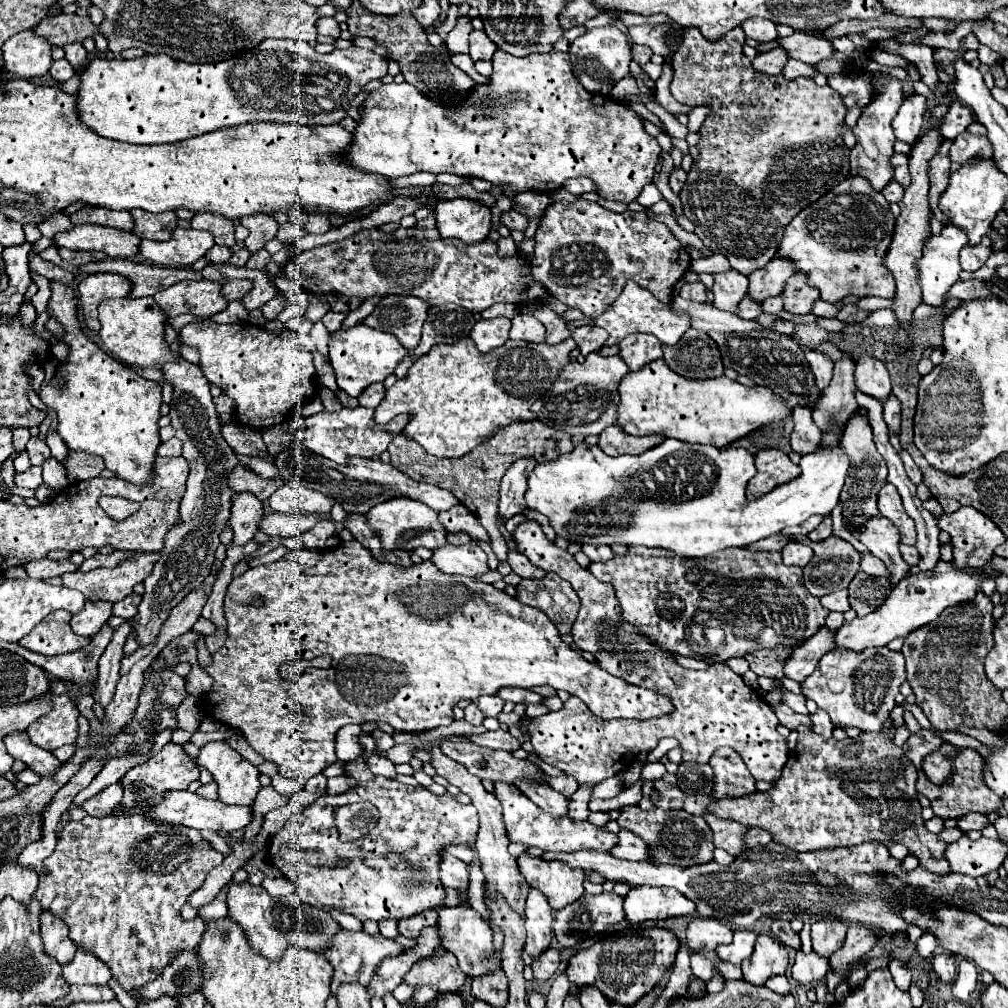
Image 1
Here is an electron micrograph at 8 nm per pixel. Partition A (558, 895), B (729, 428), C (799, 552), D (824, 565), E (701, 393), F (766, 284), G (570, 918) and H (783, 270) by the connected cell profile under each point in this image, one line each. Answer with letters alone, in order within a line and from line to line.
A
B E
C
D
F H
G

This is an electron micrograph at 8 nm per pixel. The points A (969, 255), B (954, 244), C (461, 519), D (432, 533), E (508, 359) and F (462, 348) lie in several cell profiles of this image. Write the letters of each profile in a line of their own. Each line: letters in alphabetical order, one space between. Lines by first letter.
A
B
C
D
E F

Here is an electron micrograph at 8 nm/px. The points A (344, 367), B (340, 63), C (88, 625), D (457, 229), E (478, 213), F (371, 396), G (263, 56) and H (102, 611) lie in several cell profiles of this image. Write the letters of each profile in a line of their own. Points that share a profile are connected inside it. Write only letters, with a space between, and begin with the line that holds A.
A
B G
C H
D E
F

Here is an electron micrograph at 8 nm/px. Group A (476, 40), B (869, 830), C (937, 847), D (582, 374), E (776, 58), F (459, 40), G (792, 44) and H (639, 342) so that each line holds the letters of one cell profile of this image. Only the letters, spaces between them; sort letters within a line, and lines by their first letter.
A
B C
D
E
F
G
H

